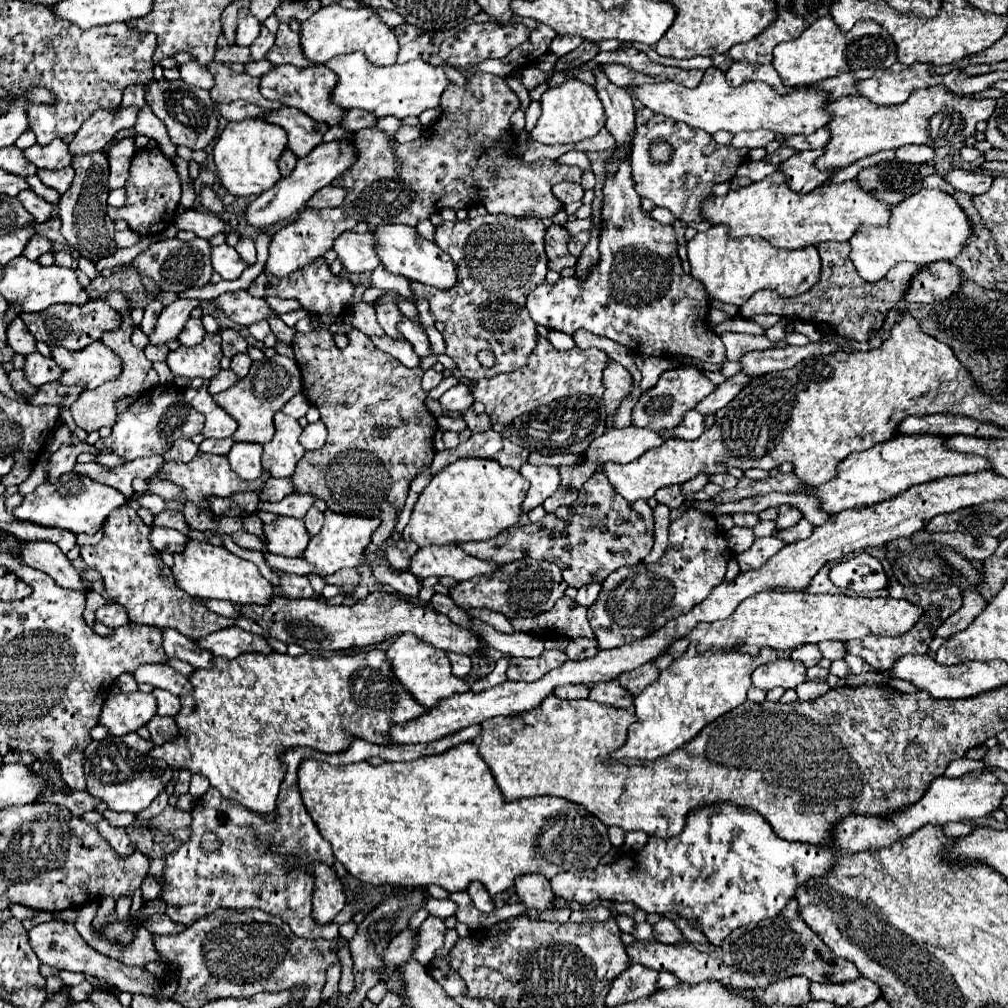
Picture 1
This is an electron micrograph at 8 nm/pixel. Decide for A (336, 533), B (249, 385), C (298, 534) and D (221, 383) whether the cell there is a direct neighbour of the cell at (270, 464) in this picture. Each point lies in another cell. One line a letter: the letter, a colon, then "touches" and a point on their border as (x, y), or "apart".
A: apart
B: touches (274, 427)
C: apart
D: apart

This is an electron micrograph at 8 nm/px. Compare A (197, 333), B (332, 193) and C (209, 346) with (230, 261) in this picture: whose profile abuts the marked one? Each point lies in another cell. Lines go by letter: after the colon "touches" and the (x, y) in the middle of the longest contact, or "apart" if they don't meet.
A: apart
B: apart
C: apart

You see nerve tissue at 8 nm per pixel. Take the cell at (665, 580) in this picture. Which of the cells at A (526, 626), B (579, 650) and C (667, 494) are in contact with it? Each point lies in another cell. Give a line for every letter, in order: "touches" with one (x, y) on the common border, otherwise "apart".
A: touches (589, 623)
B: touches (596, 643)
C: touches (682, 495)

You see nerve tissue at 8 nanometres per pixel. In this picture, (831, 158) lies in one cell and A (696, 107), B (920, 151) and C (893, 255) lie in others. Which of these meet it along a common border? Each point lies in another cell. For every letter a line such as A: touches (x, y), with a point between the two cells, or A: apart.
A: touches (828, 112)
B: touches (916, 144)
C: apart

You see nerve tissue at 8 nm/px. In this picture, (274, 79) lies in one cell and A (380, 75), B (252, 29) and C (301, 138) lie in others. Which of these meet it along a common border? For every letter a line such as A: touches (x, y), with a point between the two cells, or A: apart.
A: touches (333, 88)
B: apart
C: touches (308, 115)

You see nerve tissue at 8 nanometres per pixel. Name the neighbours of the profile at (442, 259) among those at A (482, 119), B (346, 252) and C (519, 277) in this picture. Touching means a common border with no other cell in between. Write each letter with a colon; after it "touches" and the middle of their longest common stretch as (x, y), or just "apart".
A: touches (394, 223)
B: touches (375, 246)
C: touches (455, 267)

